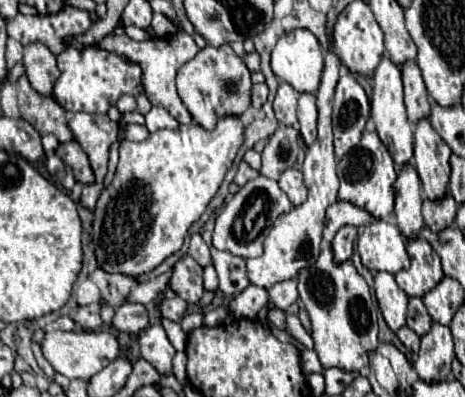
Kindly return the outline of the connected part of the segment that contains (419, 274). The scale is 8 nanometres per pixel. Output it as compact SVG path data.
M426 239L408 243L406 251L412 259L412 265L410 269L396 273L396 283L408 297L422 297L444 277L440 257Z

